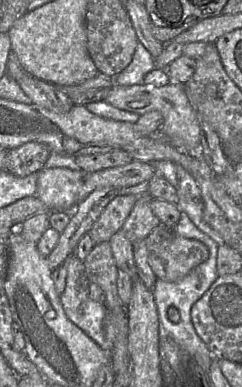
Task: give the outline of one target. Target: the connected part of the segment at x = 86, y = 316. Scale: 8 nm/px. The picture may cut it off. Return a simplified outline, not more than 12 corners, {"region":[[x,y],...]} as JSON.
{"region":[[83,262],[66,264],[60,301],[68,318],[105,352],[107,309],[89,298]]}

